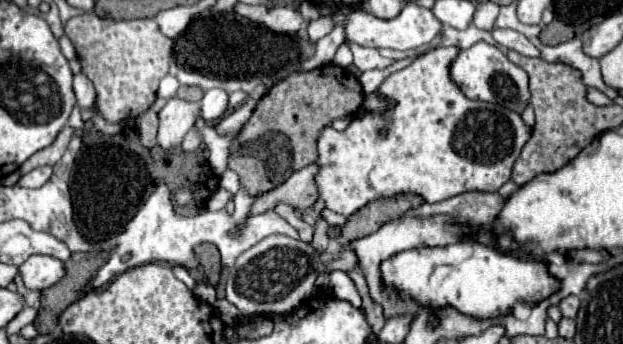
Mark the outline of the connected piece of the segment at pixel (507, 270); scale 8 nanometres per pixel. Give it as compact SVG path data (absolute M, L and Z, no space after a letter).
M464 239L464 241L448 245L448 247L422 247L422 249L402 251L382 263L382 275L390 287L396 287L400 293L416 299L422 305L430 305L434 309L452 305L458 311L476 315L476 319L498 317L504 311L508 311L508 307L512 307L512 303L518 303L520 299L536 299L536 295L548 295L548 291L552 291L552 287L556 287L556 283L552 283L552 275L548 275L548 271L544 267L544 263L524 263L512 255L504 255L502 251L484 247L470 239Z

